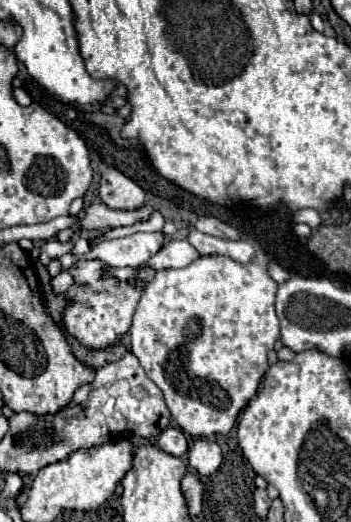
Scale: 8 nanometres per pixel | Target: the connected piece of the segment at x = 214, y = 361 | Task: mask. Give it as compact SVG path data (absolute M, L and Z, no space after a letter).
M258 253L248 265L222 255L208 255L182 269L158 271L134 311L130 327L132 353L138 357L146 375L162 389L164 401L180 429L192 437L226 435L268 369L268 351L274 349L280 337L280 323L274 313L278 283L268 277L266 263L264 253Z

